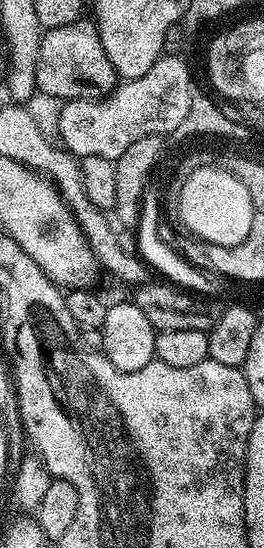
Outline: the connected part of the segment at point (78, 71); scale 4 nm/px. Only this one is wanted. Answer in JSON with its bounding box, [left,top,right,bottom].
[36,16,117,100]

